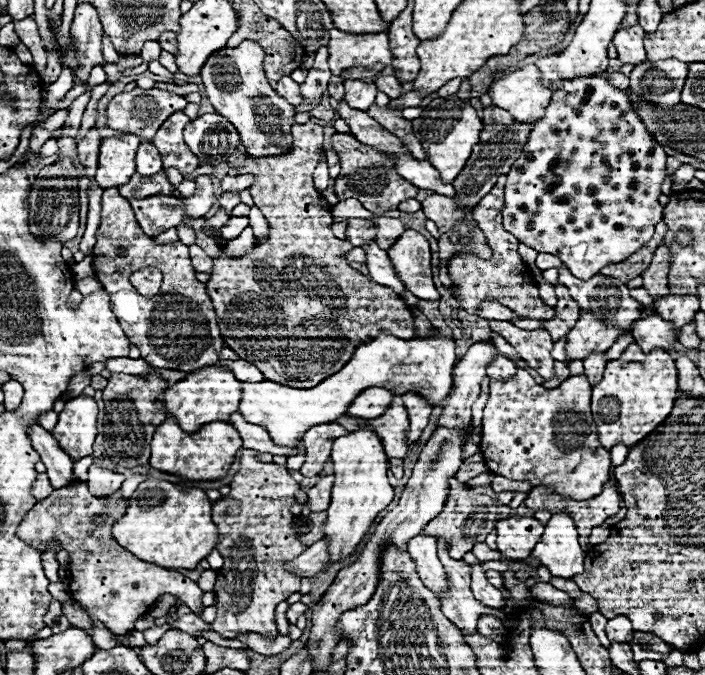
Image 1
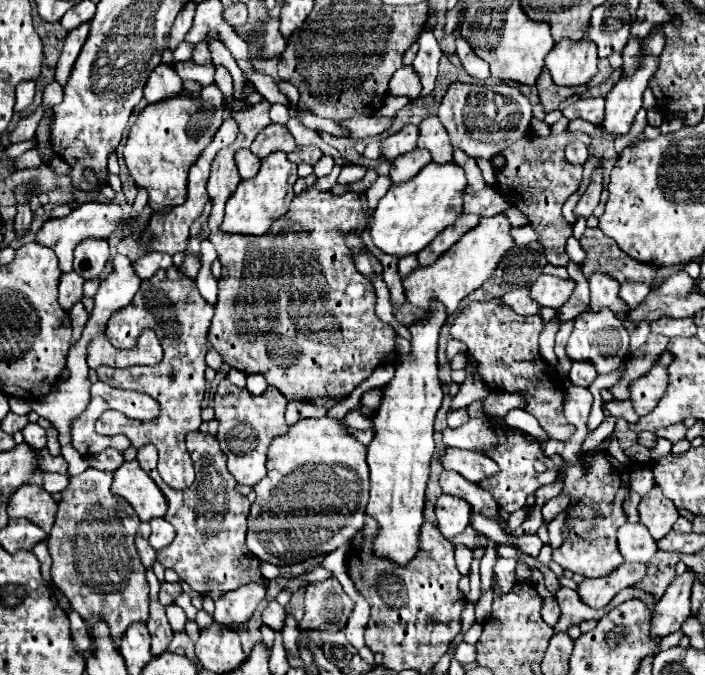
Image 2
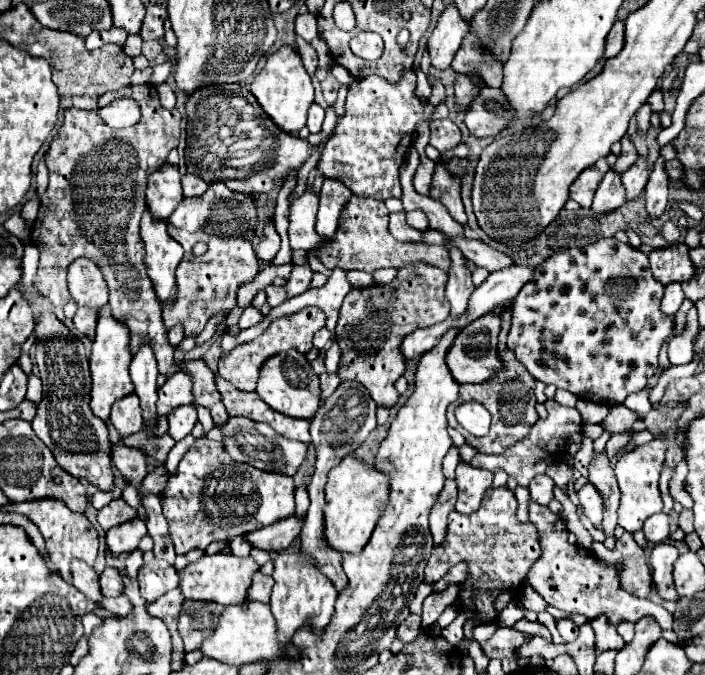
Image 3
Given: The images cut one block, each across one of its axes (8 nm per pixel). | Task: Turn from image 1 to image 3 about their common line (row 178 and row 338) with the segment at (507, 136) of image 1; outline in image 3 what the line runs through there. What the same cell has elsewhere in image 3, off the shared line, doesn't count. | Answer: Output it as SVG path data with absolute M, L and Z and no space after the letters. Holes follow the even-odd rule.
M486 314L458 332L456 342L452 342L452 350L448 350L448 358L446 358L448 368L452 370L452 378L456 378L456 382L480 384L480 382L486 382L492 374L496 374L502 368L502 362L496 350L498 332L500 332L500 316L496 314Z

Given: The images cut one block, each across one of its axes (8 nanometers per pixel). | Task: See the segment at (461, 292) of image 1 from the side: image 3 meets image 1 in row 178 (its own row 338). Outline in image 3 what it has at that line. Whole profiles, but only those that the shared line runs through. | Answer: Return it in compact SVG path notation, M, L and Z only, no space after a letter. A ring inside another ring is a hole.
M506 308L500 318L502 318L502 330L500 330L500 358L504 358L504 370L500 370L500 374L496 374L496 378L488 378L488 382L482 384L472 384L472 386L460 386L460 394L458 400L454 404L448 406L448 426L456 428L464 434L466 444L476 444L478 452L486 452L486 454L502 454L506 448L510 448L512 444L520 442L528 430L534 426L534 422L538 420L538 412L536 412L536 396L534 396L534 378L528 374L528 370L516 360L516 356L506 348L506 334L510 330L510 310ZM466 400L478 400L490 414L492 414L492 432L488 432L488 436L484 438L474 438L468 432L464 432L460 428L460 424L456 422L454 416L454 408L460 406Z

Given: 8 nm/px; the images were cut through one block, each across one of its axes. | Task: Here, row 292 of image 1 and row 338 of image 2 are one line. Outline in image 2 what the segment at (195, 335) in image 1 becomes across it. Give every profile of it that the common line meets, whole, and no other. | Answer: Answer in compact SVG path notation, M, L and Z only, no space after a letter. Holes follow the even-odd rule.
M158 272L154 274L154 278L150 278L148 282L140 284L138 294L134 296L132 304L128 304L126 308L120 308L118 312L112 314L112 318L108 320L108 340L112 342L112 346L116 348L134 348L136 340L140 338L140 334L146 328L152 328L164 348L164 358L160 364L156 366L130 366L124 370L116 370L116 368L108 368L108 366L100 366L98 378L114 388L126 388L126 390L136 390L136 392L146 392L148 396L156 398L156 402L160 402L160 418L156 418L156 422L136 422L136 420L127 417L117 410L107 410L96 422L96 432L98 434L124 434L132 440L134 448L140 448L144 444L154 444L158 448L158 472L162 476L162 480L176 490L184 490L188 486L192 486L196 472L192 466L192 458L186 450L186 434L194 432L200 428L202 418L200 418L200 410L202 410L202 400L204 400L204 392L206 392L206 380L204 380L204 370L206 370L206 360L204 356L208 354L210 346L208 346L208 328L210 328L210 320L214 316L214 306L208 304L202 294L196 288L196 282L190 280L188 276L182 274L182 278L176 276L176 272Z

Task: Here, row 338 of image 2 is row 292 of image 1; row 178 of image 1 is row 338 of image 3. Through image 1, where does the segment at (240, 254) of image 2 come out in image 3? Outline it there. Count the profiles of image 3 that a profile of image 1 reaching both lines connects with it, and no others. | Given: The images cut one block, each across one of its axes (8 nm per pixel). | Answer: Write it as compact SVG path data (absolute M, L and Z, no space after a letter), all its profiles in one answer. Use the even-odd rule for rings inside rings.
M308 306L292 316L282 316L282 318L276 318L270 322L270 326L258 336L254 338L252 342L248 344L242 344L230 352L224 352L220 356L220 362L218 362L218 374L228 380L230 384L234 384L238 390L246 390L246 392L252 392L256 388L256 380L258 380L258 372L260 372L260 366L270 358L270 356L276 356L280 352L286 352L290 348L298 350L300 354L306 354L312 350L312 336L326 324L326 316L320 308L316 306Z

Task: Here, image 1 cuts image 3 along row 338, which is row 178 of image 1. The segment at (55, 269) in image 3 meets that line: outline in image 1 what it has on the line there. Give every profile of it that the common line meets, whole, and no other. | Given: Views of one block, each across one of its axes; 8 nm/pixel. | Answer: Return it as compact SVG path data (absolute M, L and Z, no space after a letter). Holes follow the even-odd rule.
M164 172L156 176L140 176L134 174L124 186L118 188L124 198L148 198L148 196L174 196L176 188L168 182Z

